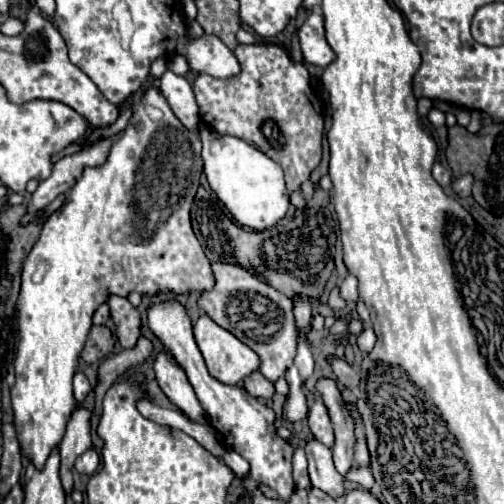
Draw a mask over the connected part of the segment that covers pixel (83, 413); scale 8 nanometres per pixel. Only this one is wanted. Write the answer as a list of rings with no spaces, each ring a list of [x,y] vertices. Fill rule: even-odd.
[[[79,406],[73,412],[73,416],[67,424],[67,434],[65,434],[65,438],[59,446],[59,454],[61,454],[59,474],[61,474],[61,484],[63,484],[63,490],[65,490],[67,496],[73,492],[73,474],[71,474],[71,470],[73,470],[73,464],[75,464],[75,458],[91,448],[89,418],[91,418],[91,412],[85,406]]]

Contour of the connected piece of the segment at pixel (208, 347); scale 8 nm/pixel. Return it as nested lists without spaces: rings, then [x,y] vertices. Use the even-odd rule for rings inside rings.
[[[207,314],[201,316],[195,322],[193,334],[195,334],[197,346],[199,346],[201,354],[203,354],[203,360],[207,364],[207,370],[209,370],[209,374],[215,380],[219,380],[223,384],[229,384],[229,386],[239,386],[249,374],[253,374],[255,370],[259,370],[261,358],[249,346],[245,346],[241,340],[237,340],[231,332],[227,332],[225,328],[221,328],[219,324],[215,324]]]

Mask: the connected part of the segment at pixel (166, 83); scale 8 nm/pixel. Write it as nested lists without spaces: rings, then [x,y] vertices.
[[[167,70],[159,80],[159,90],[163,92],[165,100],[173,108],[173,114],[183,122],[183,126],[195,130],[199,124],[199,110],[197,110],[193,88],[187,82],[187,78]]]

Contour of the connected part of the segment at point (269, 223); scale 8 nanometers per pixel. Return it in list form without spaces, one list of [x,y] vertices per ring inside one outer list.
[[[207,124],[201,126],[199,134],[203,142],[203,170],[209,186],[233,214],[233,218],[241,226],[257,232],[273,228],[279,220],[283,220],[289,208],[289,192],[285,190],[281,166],[251,144],[235,136],[221,136]]]

